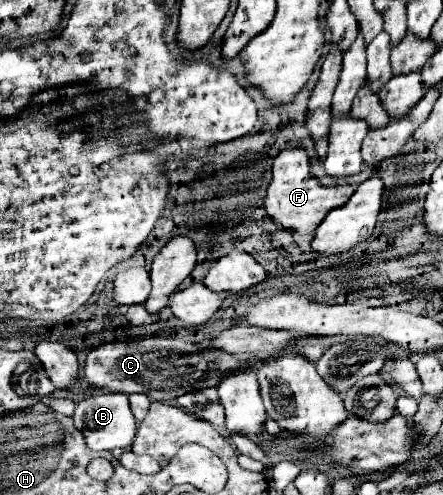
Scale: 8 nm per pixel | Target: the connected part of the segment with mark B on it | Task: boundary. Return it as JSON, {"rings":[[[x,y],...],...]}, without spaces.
{"rings":[[[100,394],[82,400],[74,412],[74,426],[82,432],[90,450],[114,450],[130,448],[136,436],[136,420],[128,406],[128,394]]]}

